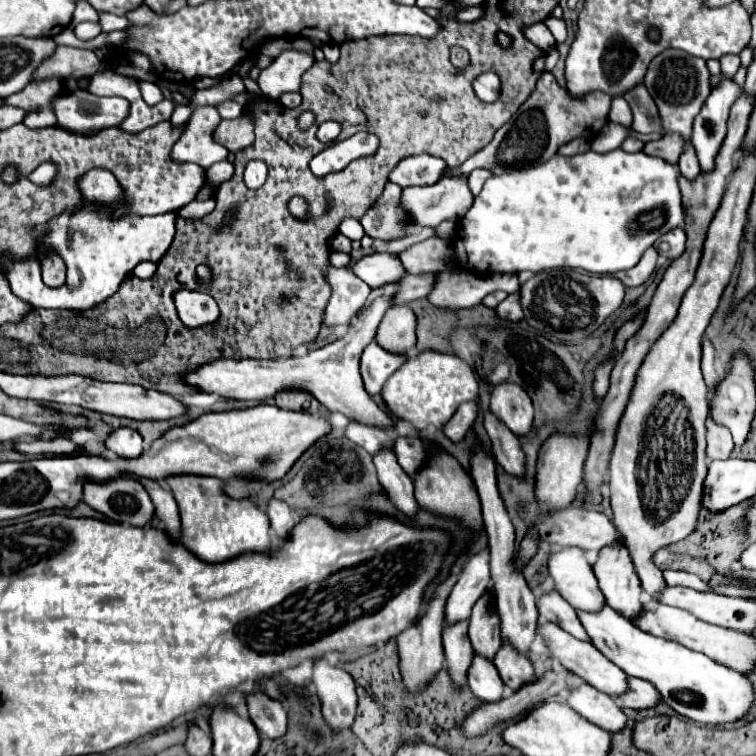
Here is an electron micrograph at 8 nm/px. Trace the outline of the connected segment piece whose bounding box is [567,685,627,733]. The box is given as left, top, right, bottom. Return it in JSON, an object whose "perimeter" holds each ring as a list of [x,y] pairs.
{"perimeter":[[[581,685],[579,689],[575,689],[567,699],[567,703],[581,717],[585,717],[587,721],[591,721],[593,725],[605,731],[619,733],[627,727],[627,717],[623,709],[617,705],[617,701],[607,693],[593,689],[591,685]]]}

